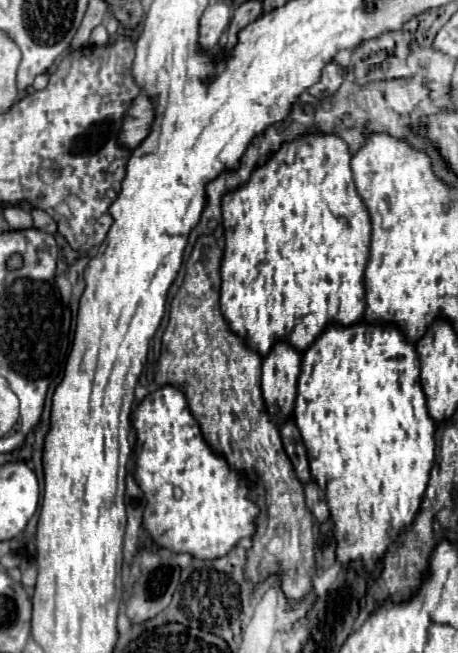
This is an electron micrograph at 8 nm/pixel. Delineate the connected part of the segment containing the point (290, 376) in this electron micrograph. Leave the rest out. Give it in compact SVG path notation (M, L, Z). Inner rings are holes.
M279 341L263 357L261 391L269 415L281 425L291 413L297 397L297 377L301 371L301 355L295 347Z

